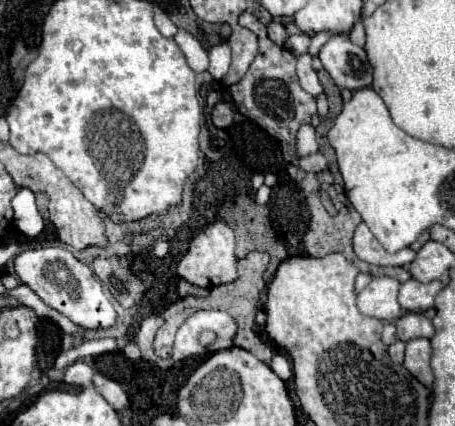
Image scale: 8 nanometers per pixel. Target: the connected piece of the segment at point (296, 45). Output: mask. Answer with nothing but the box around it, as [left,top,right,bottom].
[285,34,311,56]

